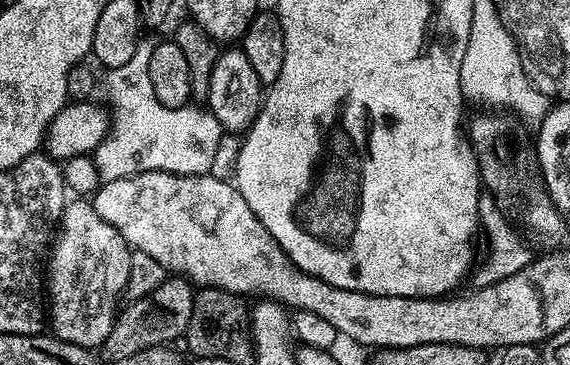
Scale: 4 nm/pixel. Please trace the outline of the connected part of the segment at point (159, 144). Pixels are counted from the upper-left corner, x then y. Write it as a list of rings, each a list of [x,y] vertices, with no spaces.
[[[135,56],[116,68],[107,69],[104,92],[113,107],[108,120],[108,133],[92,153],[101,183],[140,172],[182,173],[185,176],[207,175],[214,162],[224,133],[214,115],[207,109],[187,106],[164,106],[153,93],[147,62]]]

